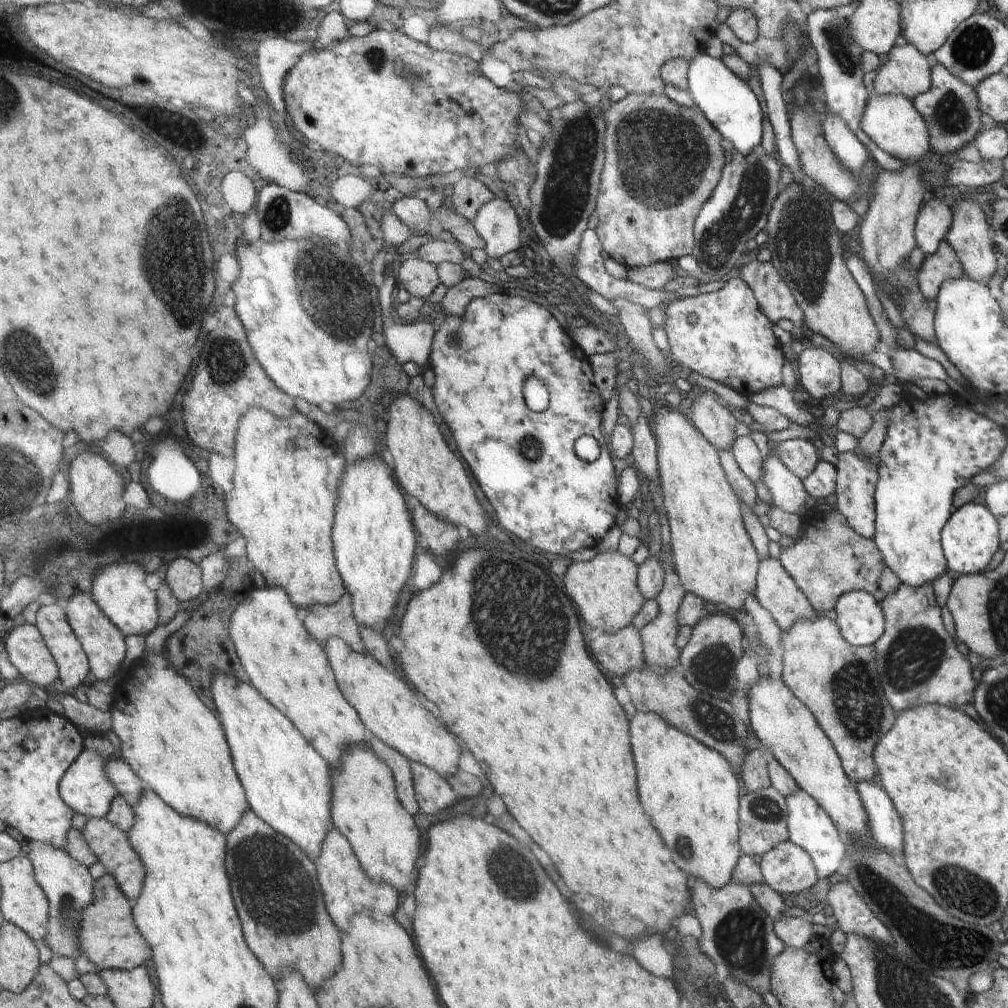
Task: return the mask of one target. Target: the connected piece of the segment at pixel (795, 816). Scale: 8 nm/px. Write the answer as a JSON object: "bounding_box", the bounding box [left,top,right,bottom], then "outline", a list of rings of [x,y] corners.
{"bounding_box":[785,790,846,878],"outline":[[[799,790],[793,795],[785,797],[788,801],[788,829],[789,840],[805,849],[817,866],[819,878],[828,878],[836,874],[840,862],[846,856],[846,847],[838,835],[837,826],[832,817],[807,792]]]}

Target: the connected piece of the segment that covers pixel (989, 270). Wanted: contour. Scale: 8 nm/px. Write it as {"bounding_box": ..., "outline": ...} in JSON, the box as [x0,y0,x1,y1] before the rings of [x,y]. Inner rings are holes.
{"bounding_box":[945,195,997,283],"outline":[[[962,195],[950,208],[953,211],[953,222],[950,231],[945,236],[945,242],[950,243],[956,250],[966,276],[978,282],[987,283],[994,276],[997,264],[994,257],[991,226],[988,224],[986,215],[976,200],[965,198]]]}

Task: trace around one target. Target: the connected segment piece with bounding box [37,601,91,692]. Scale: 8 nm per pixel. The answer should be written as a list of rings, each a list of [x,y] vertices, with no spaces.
[[[58,601],[41,606],[37,625],[41,628],[42,636],[46,636],[45,643],[50,644],[49,651],[58,656],[57,668],[62,668],[62,680],[58,681],[58,685],[72,692],[91,670],[81,641],[66,620],[66,614],[58,606]]]

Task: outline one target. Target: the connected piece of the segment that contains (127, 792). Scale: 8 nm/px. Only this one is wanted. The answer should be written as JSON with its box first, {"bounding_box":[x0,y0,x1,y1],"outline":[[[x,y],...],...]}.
{"bounding_box":[108,759,146,807],"outline":[[[108,759],[108,776],[131,807],[144,798],[146,786],[126,761]]]}

